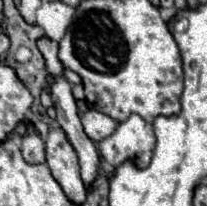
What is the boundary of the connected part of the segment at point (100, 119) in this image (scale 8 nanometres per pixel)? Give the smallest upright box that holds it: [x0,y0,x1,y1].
[80,108,118,142]

